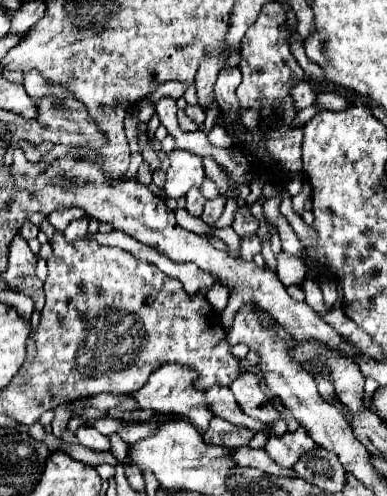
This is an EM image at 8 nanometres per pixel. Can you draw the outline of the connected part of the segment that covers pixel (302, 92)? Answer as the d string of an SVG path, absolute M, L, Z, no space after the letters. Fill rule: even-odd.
M299 82L293 90L291 90L291 96L293 96L293 100L295 100L295 106L299 108L299 110L303 110L303 108L307 108L307 106L311 106L313 102L315 102L315 98L317 98L317 92L313 90L313 86L309 84L309 82Z

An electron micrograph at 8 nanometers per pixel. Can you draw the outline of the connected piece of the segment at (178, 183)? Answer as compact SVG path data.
M175 148L169 152L169 162L171 164L167 170L167 182L163 186L167 196L181 198L189 192L189 188L201 186L205 172L203 172L203 164L199 156Z

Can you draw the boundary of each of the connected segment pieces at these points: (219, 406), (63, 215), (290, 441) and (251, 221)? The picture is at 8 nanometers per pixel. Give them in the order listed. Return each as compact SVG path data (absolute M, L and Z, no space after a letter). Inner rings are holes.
M213 388L205 396L207 396L207 406L215 416L219 416L227 422L233 422L237 426L247 426L255 432L267 430L267 436L271 434L271 430L267 426L263 426L263 422L255 422L255 418L249 418L247 414L243 414L239 410L239 406L237 406L237 402L235 402L229 388Z
M69 208L69 210L63 210L63 212L51 212L51 214L47 216L47 220L49 220L49 224L51 224L55 230L63 232L73 220L77 220L77 218L81 218L81 216L85 216L85 212L83 212L81 208Z
M303 428L297 432L285 432L281 436L271 434L263 446L269 458L273 458L281 468L291 468L299 460L299 454L311 448L315 448L315 442Z
M239 206L239 210L237 210L237 214L235 214L235 220L233 220L231 228L233 228L239 236L251 234L251 232L257 230L257 220L253 218L249 206Z

